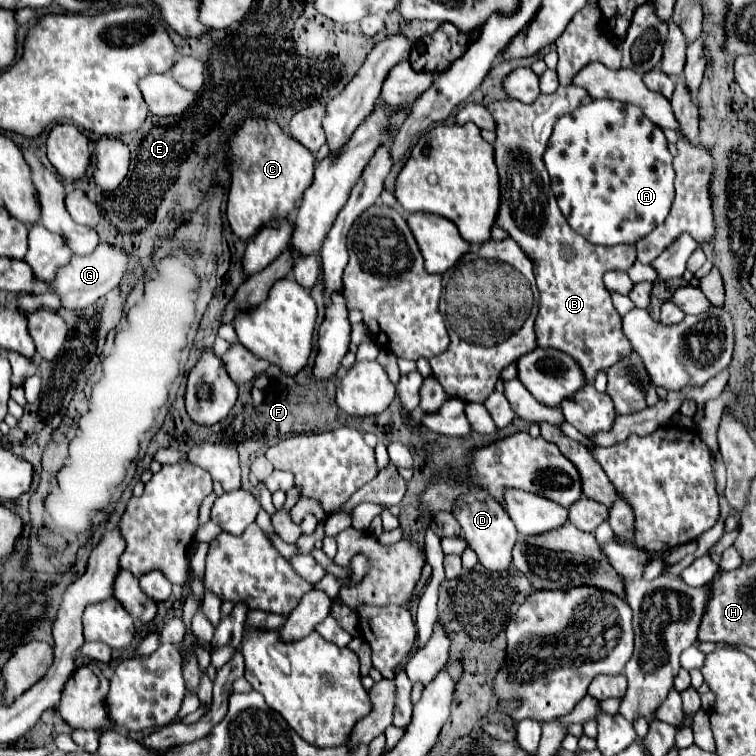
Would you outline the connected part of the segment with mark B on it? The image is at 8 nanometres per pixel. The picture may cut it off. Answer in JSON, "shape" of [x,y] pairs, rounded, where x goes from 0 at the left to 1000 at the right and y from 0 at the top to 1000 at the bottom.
{"shape":[[[757,112],[738,115],[733,126],[714,126],[701,139],[685,131],[667,131],[648,136],[646,144],[659,163],[653,208],[661,229],[664,271],[656,298],[667,300],[706,348],[709,377],[714,385],[714,411],[706,430],[709,454],[712,459],[730,459],[762,475],[775,509],[786,509],[791,491],[807,488],[823,472],[833,472],[836,467],[836,459],[823,440],[823,422],[810,406],[796,366],[804,358],[831,358],[841,345],[841,329],[839,324],[783,324],[759,308],[735,271],[717,213],[738,155],[757,149],[778,126],[770,115]]]}

